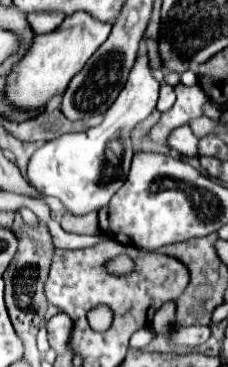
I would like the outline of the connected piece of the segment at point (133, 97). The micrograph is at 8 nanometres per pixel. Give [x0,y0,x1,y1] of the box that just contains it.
[27,42,161,216]

